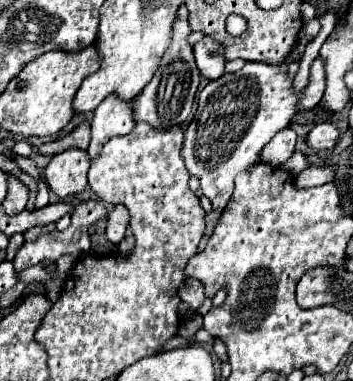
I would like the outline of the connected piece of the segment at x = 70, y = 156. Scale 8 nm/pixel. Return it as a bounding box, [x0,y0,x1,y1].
[44,149,90,199]

